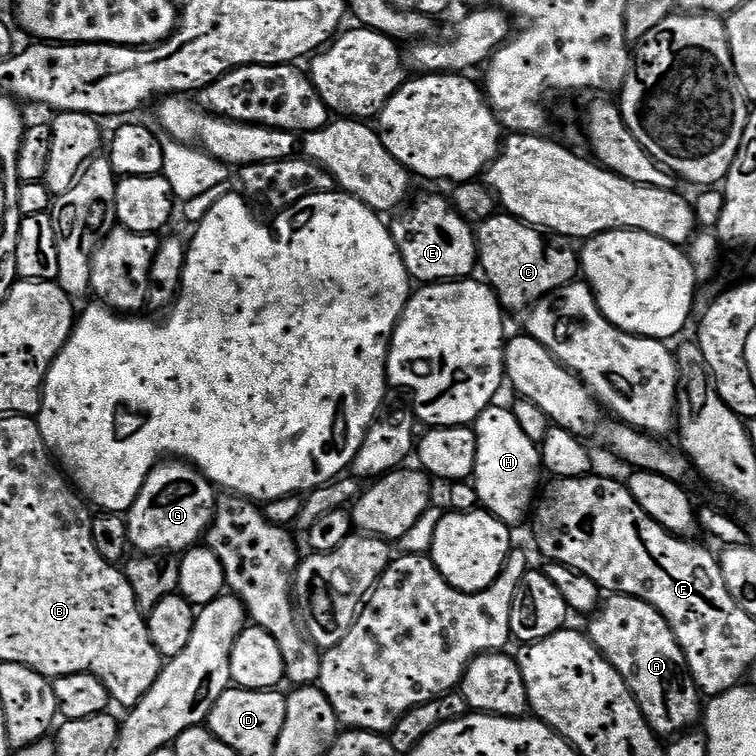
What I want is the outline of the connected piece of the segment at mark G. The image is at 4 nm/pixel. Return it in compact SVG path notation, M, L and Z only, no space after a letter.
M183 459L157 464L126 513L129 545L140 554L183 554L197 547L207 537L217 499L216 485Z

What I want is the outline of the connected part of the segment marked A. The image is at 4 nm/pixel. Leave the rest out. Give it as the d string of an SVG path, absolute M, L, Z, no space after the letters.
M612 594L603 601L602 606L596 609L589 620L592 621L589 622L588 628L586 627L588 639L612 663L614 670L618 670L618 674L628 684L628 689L632 691L632 696L638 702L646 722L657 737L672 738L677 734L687 733L691 729L688 727L695 720L697 723L701 719L702 693L690 674L686 654L682 654L682 646L676 641L676 635L672 633L666 618L662 618L662 614L644 600Z

